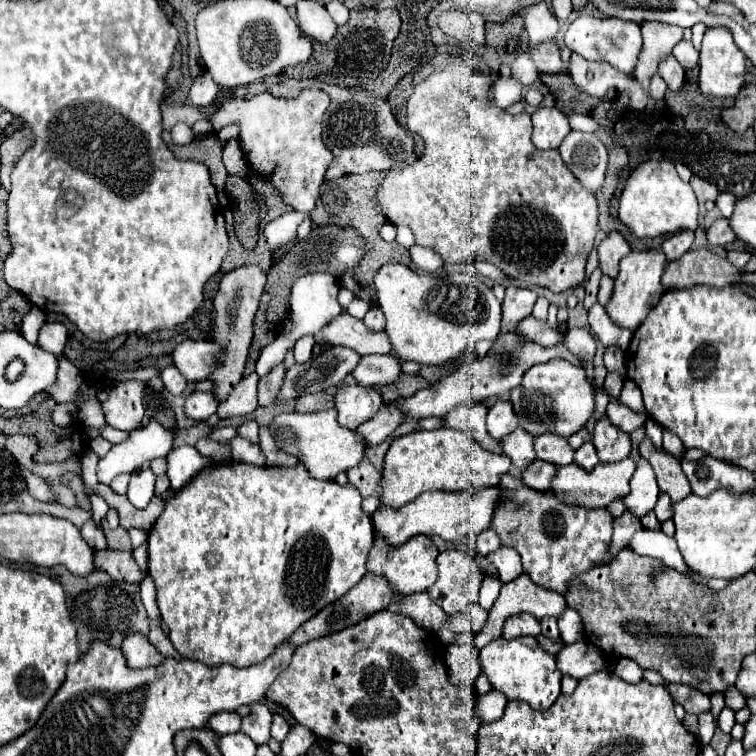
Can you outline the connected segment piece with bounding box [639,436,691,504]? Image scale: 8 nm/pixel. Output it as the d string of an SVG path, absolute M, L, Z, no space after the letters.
M645 436L639 444L639 454L641 458L645 458L655 474L657 474L657 482L659 482L659 490L661 492L667 492L675 502L683 500L691 488L689 488L689 482L687 482L687 476L681 472L681 464L675 456L671 456L669 452L665 452L663 448L657 448L653 446L653 442L649 440L649 436Z

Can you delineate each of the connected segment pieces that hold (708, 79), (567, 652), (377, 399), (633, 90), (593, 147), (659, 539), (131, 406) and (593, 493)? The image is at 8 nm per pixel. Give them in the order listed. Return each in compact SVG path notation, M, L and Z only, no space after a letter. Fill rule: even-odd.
M721 26L707 28L707 32L703 36L701 60L699 60L701 90L715 98L735 98L743 84L745 84L745 54L735 46L731 32Z
M585 640L565 645L565 648L557 654L557 666L561 666L561 672L571 674L577 680L599 672L603 664L607 664L603 650Z
M359 384L339 388L335 394L335 408L339 412L339 424L351 430L365 424L365 420L373 418L373 402L375 402L375 412L377 412L377 408L381 408L383 404L383 398L375 388L365 388Z
M575 52L569 60L569 74L575 86L589 96L603 98L609 88L617 88L619 93L628 95L630 107L637 111L643 111L650 101L648 93L631 74L623 74L605 62L585 60Z
M571 132L559 146L563 162L575 172L577 180L589 190L597 192L605 180L607 150L603 142L589 132Z
M639 530L639 532L629 540L627 546L631 546L631 550L633 550L635 554L661 560L661 562L665 562L669 568L687 574L687 566L685 566L683 556L681 556L681 552L679 552L679 548L677 548L677 542L675 542L671 536L663 534L663 532Z
M137 380L117 384L111 390L109 398L101 402L107 424L123 432L137 430L145 414L143 390L145 390L143 382L137 382Z
M625 458L621 462L611 462L611 464L603 464L599 462L593 470L585 470L579 464L567 464L561 466L555 474L555 478L551 480L549 490L561 498L565 504L575 504L575 506L583 506L583 508L605 508L609 502L623 498L625 492L629 492L629 480L635 472L635 460L633 458Z

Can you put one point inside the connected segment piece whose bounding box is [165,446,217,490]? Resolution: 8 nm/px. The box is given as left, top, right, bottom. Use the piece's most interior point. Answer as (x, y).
(182, 463)

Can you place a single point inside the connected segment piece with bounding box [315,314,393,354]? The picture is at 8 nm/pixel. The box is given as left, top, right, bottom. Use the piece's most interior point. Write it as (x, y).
(348, 331)

